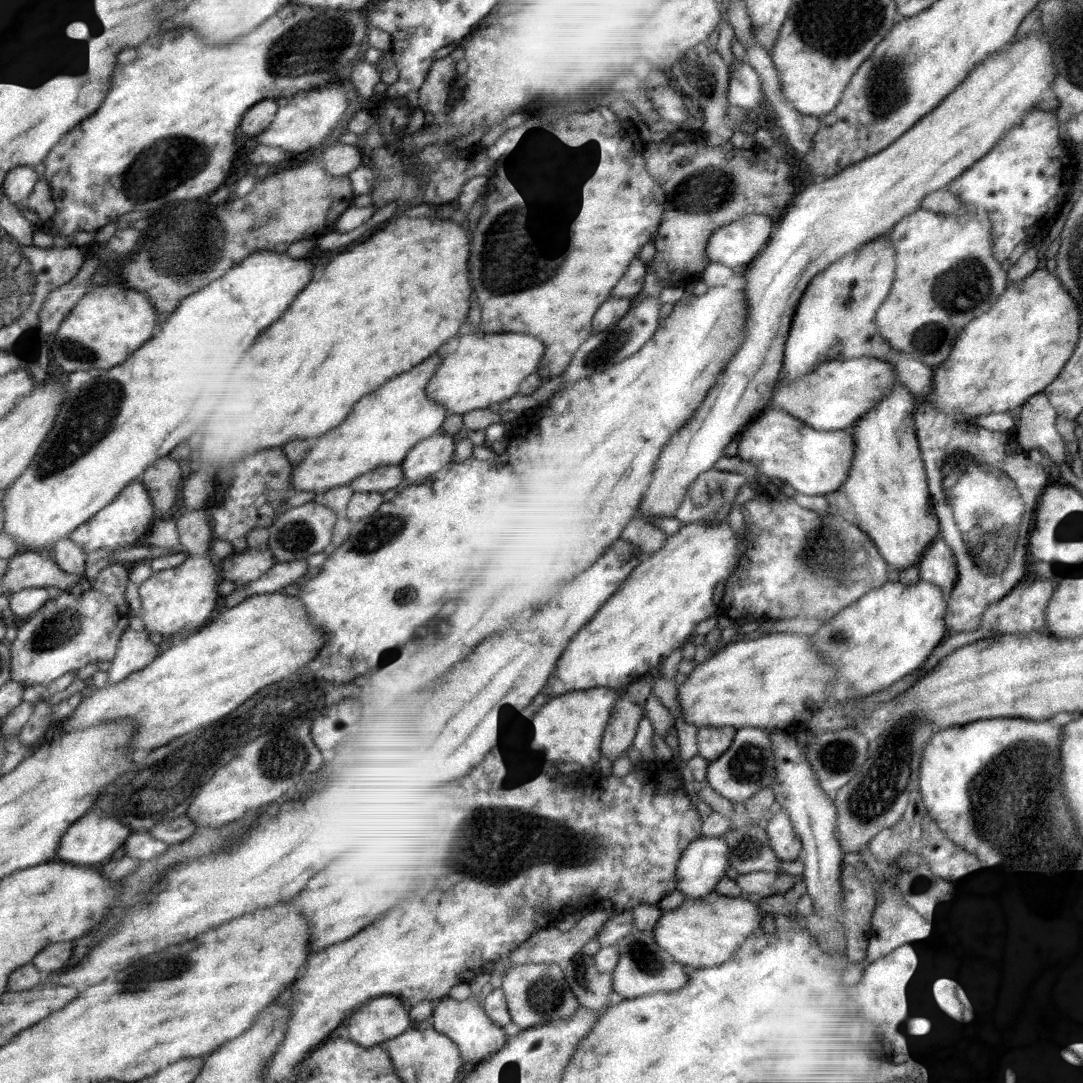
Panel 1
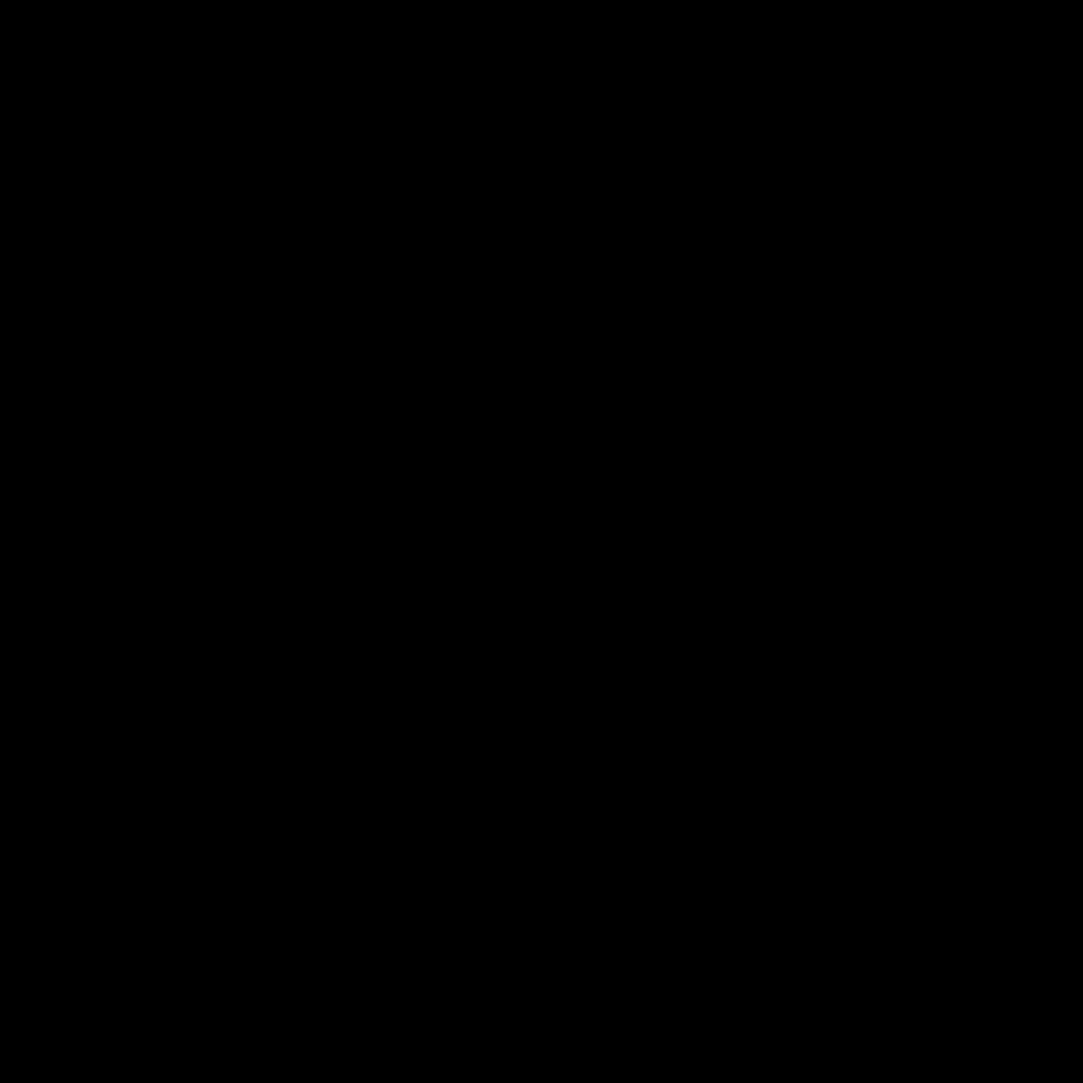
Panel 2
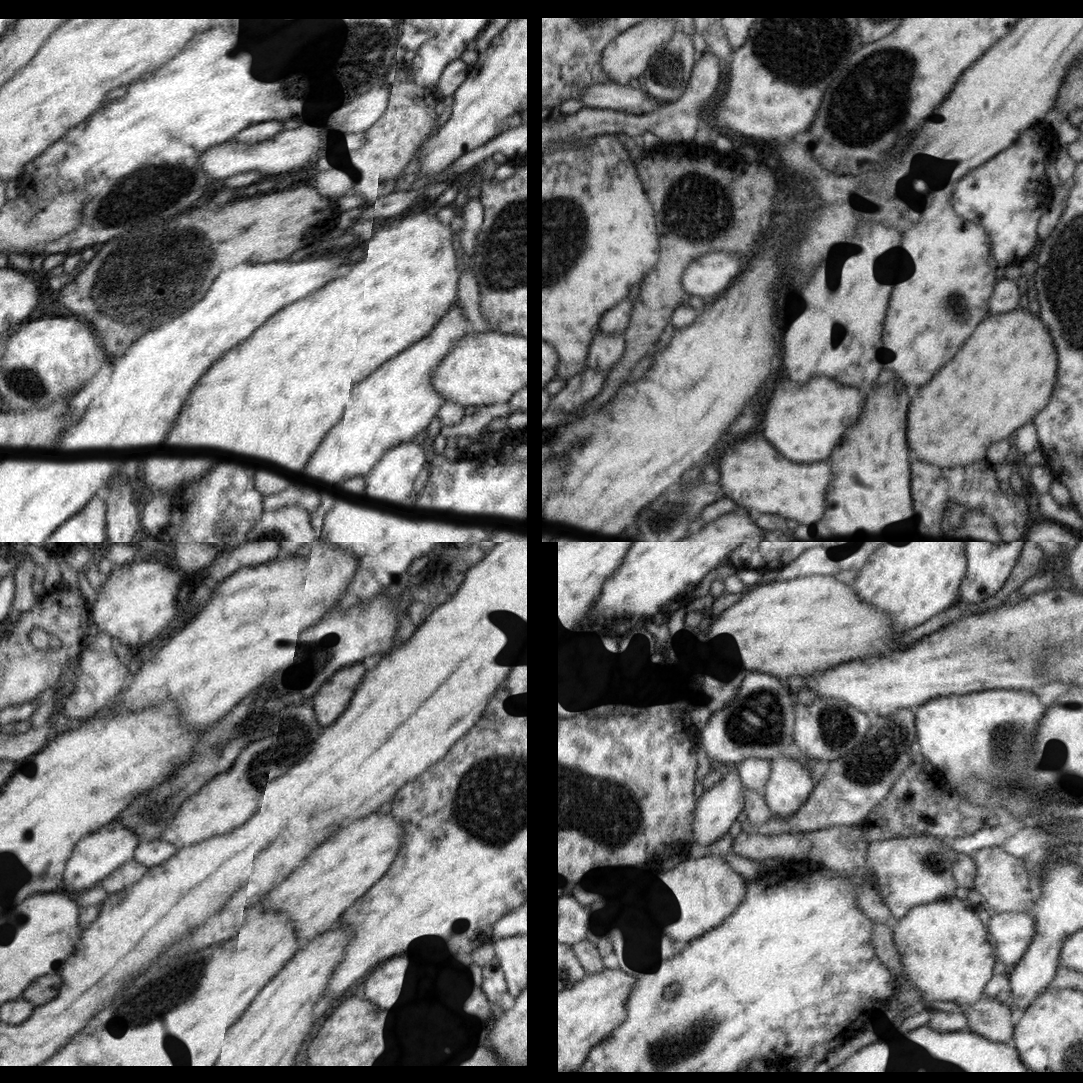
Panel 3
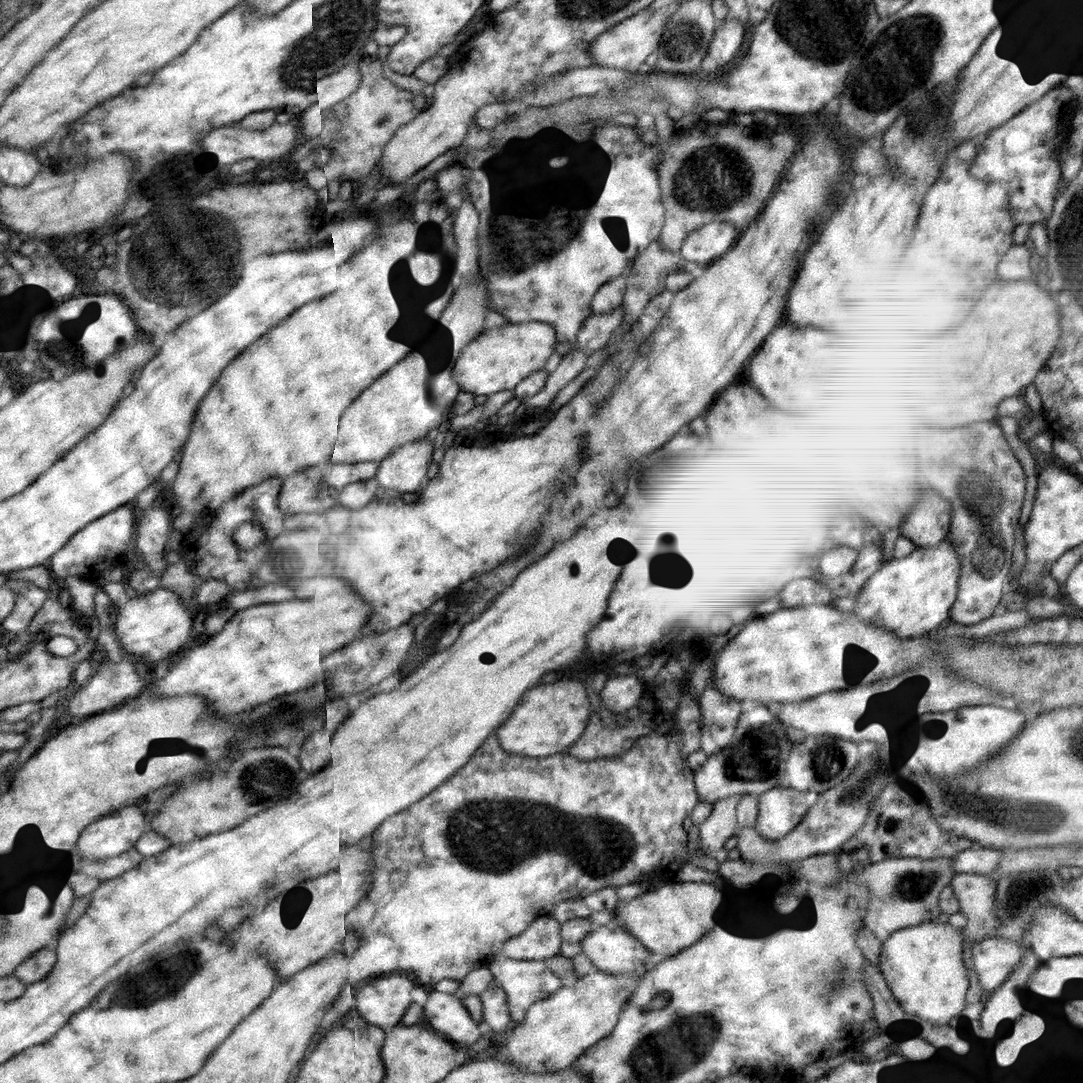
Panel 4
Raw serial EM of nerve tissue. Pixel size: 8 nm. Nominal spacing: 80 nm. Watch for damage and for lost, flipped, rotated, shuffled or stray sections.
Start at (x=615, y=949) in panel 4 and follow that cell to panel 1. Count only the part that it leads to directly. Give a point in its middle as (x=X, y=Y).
(x=642, y=968)

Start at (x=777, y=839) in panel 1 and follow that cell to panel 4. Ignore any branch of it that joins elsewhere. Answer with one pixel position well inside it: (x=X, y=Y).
(x=781, y=808)

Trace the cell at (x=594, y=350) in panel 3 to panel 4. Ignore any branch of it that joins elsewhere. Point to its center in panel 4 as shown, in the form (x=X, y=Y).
(x=595, y=333)

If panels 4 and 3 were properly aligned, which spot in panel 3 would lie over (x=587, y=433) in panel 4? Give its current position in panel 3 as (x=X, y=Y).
(x=591, y=465)

